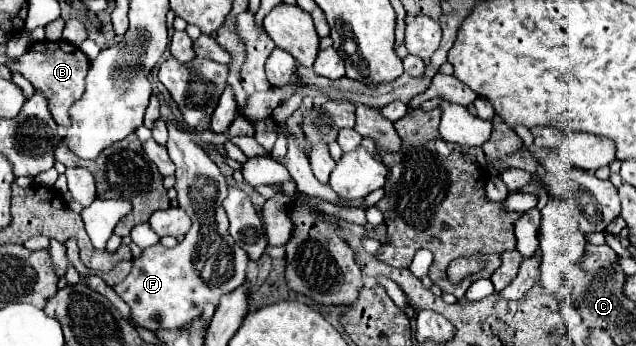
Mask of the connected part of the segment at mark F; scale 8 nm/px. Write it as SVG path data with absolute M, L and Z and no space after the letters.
M168 126L168 154L176 164L176 192L178 204L192 218L192 228L174 248L154 244L132 260L130 274L114 286L116 294L130 306L132 322L146 330L182 330L198 318L204 306L218 304L222 296L234 292L246 282L248 254L236 246L228 234L228 218L222 208L222 200L228 194L226 178L210 156L198 148L190 136Z

